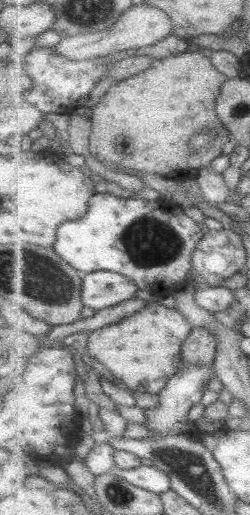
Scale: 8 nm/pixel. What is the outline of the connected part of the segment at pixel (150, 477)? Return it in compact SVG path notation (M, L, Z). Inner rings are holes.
M117 464L113 468L112 473L136 486L146 488L158 494L164 494L167 490L172 489L173 481L170 474L160 470L154 464L150 466L140 465L130 470L126 470Z

